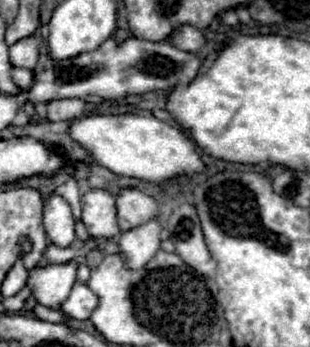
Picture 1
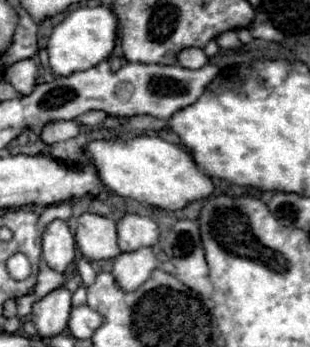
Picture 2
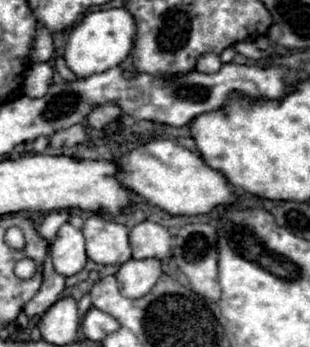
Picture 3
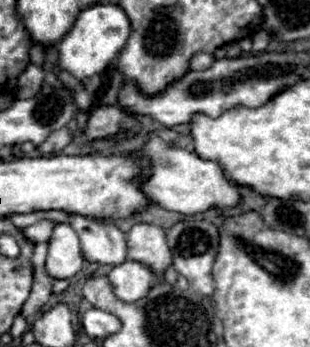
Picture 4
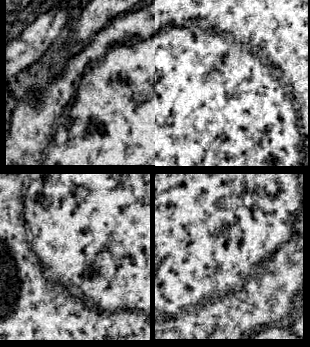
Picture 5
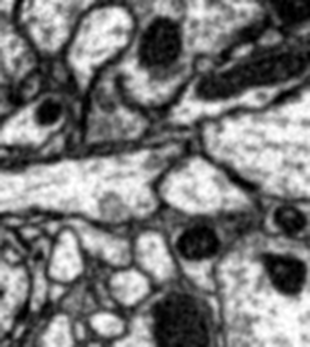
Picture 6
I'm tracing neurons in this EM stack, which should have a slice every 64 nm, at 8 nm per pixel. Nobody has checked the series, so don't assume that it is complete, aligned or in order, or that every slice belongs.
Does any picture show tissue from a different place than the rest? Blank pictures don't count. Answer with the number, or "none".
5

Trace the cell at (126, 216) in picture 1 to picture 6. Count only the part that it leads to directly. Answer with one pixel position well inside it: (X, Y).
(151, 253)

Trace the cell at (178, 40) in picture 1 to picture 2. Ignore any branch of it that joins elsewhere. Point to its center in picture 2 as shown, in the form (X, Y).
(193, 59)

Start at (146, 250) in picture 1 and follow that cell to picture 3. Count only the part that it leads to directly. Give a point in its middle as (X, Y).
(137, 278)

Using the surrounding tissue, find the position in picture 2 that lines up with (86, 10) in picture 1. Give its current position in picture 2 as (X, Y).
(80, 29)

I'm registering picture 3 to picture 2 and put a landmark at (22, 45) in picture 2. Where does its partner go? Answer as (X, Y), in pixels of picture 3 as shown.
(34, 46)

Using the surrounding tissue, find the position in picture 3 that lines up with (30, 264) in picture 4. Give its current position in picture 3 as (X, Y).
(38, 265)

